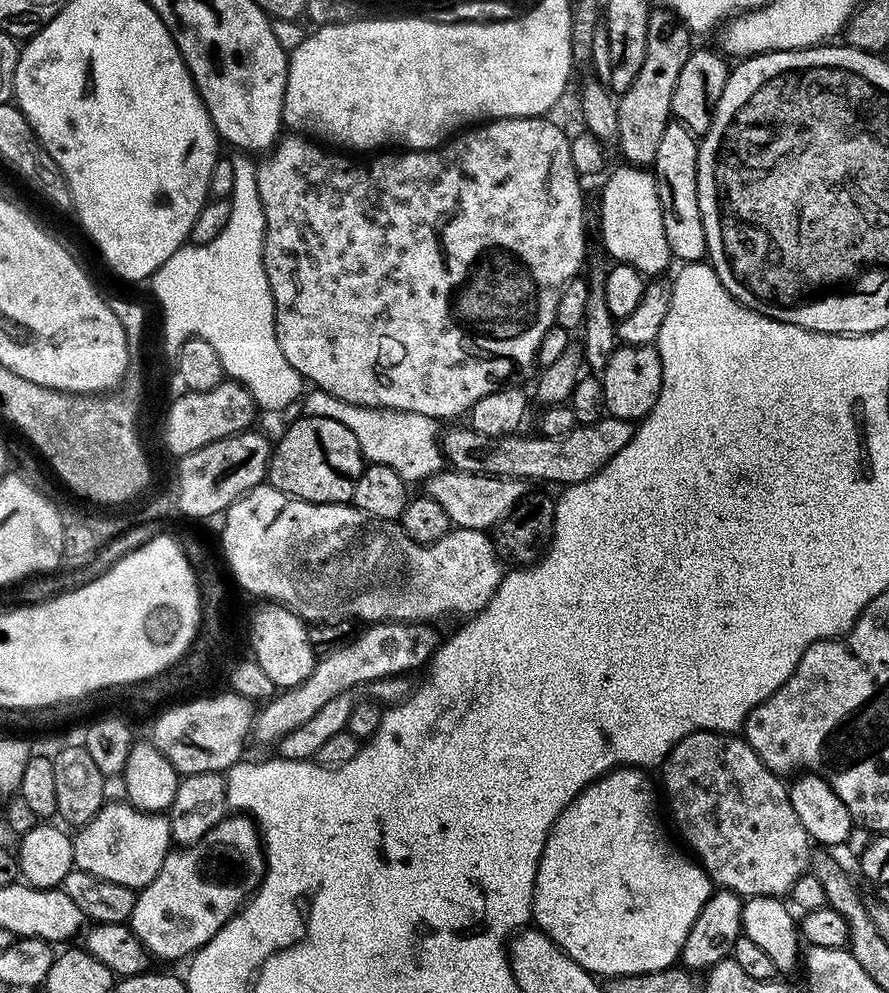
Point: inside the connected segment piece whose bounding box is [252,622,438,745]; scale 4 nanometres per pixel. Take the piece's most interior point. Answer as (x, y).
(389, 649)

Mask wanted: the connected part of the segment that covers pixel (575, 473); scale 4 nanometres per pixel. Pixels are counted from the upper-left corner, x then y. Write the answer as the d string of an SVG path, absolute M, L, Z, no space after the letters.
M607 414L593 424L581 424L571 433L562 437L548 437L543 434L536 436L503 436L490 438L478 434L471 426L452 428L439 438L444 459L457 472L481 472L484 476L503 476L514 480L540 480L544 484L562 485L577 484L590 479L602 466L623 450L630 442L634 431L631 420L623 420Z

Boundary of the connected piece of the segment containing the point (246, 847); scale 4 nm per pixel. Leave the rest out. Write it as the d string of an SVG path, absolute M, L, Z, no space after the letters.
M247 814L225 815L224 820L218 822L218 826L214 826L214 830L210 830L196 844L169 851L154 882L136 892L130 927L142 942L149 957L156 959L157 956L160 960L191 957L199 952L206 942L210 942L214 934L218 934L220 927L231 916L235 916L244 907L248 897L260 887L265 871L264 845L256 821Z

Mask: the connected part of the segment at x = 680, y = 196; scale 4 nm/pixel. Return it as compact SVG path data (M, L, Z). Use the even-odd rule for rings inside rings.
M669 122L658 145L654 175L662 206L662 226L666 230L666 242L673 257L684 264L703 261L708 254L706 230L702 226L702 214L698 210L699 153L700 145L692 131L682 123Z

